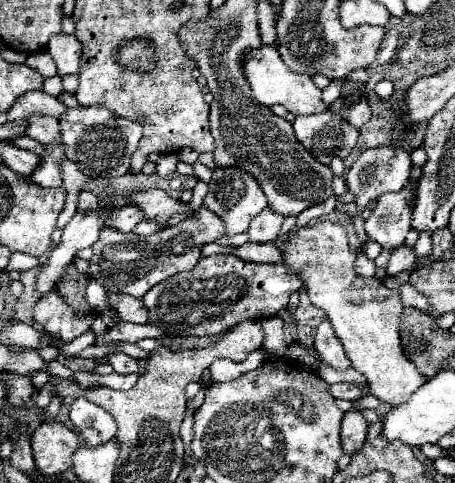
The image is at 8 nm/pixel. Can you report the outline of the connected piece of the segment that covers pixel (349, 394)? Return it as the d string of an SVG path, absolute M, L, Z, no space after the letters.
M336 383L336 385L330 385L328 391L336 399L354 401L354 399L360 399L362 397L362 387L356 385L356 383Z

